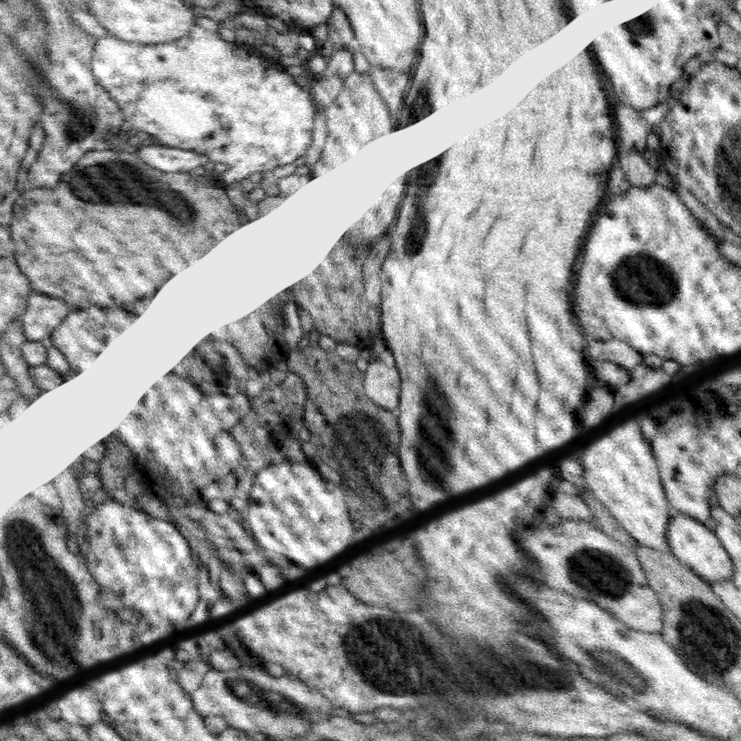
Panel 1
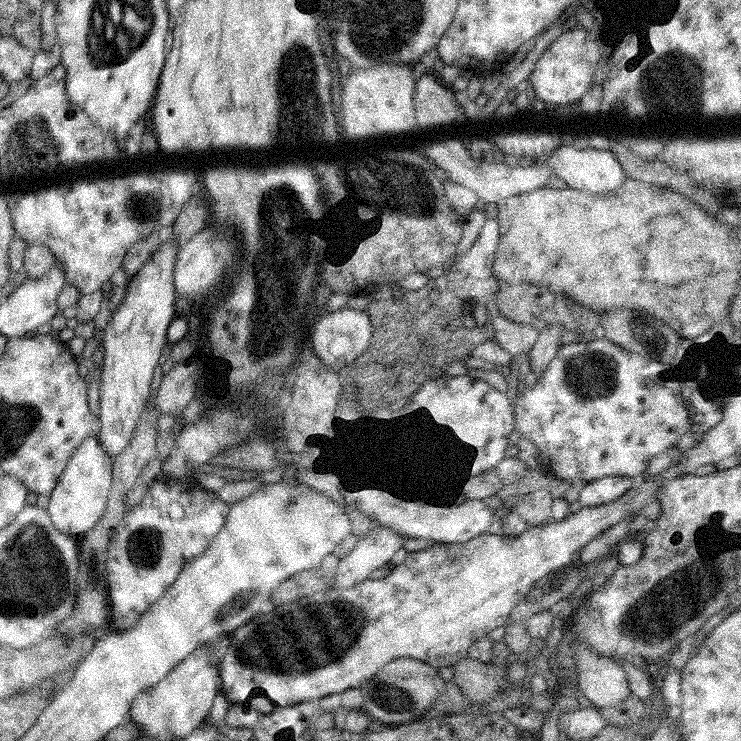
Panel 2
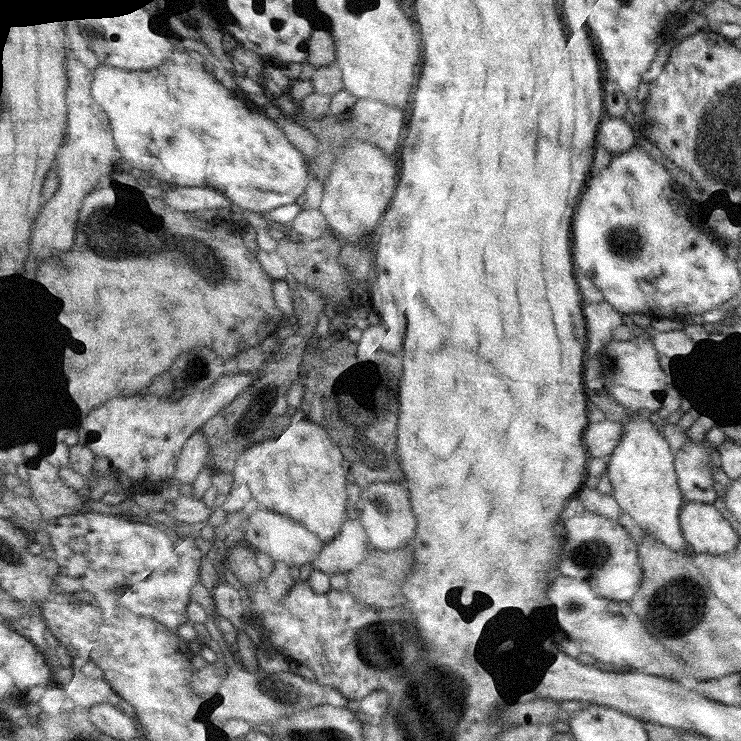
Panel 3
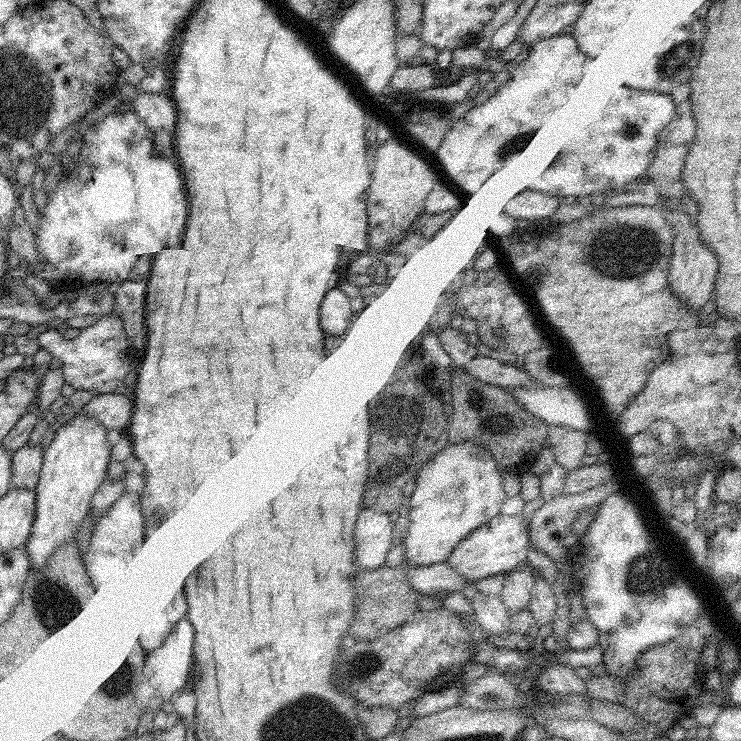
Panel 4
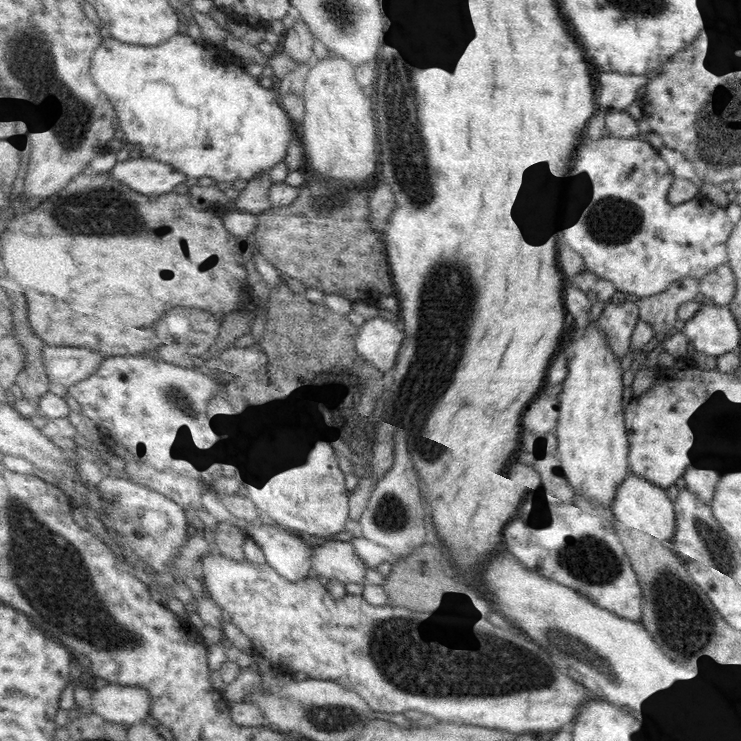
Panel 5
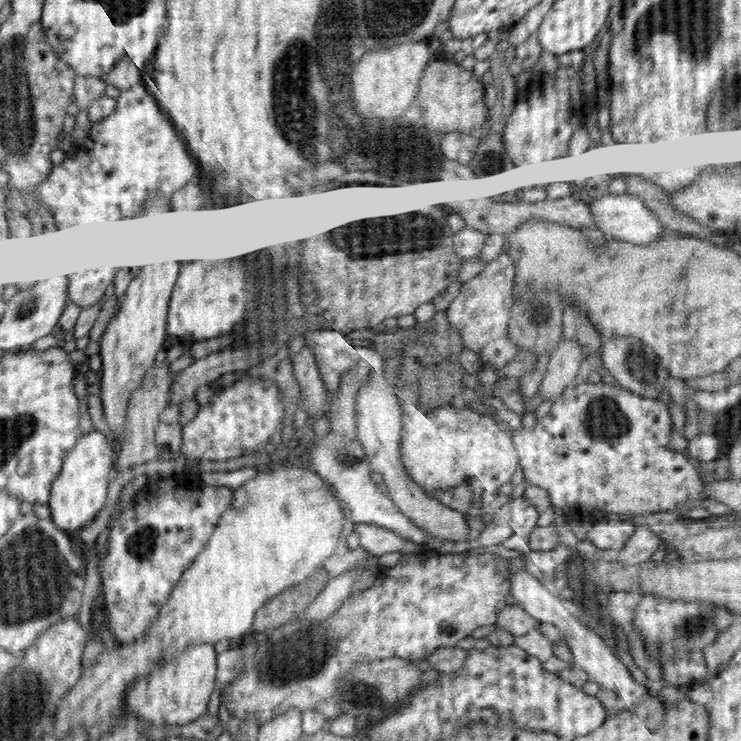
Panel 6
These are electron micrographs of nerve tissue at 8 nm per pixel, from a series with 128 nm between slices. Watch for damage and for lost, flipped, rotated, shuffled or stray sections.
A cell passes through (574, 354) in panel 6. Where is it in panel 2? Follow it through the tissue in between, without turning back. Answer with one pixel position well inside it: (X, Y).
(546, 343)

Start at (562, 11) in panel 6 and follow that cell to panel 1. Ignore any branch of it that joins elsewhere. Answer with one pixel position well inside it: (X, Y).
(137, 11)

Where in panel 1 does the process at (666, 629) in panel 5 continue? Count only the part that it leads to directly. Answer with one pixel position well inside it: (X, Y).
(709, 638)

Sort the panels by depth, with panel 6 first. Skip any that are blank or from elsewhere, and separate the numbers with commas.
6, 2, 5, 1, 3, 4

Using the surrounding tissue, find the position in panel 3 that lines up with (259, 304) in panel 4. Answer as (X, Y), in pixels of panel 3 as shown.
(464, 325)

